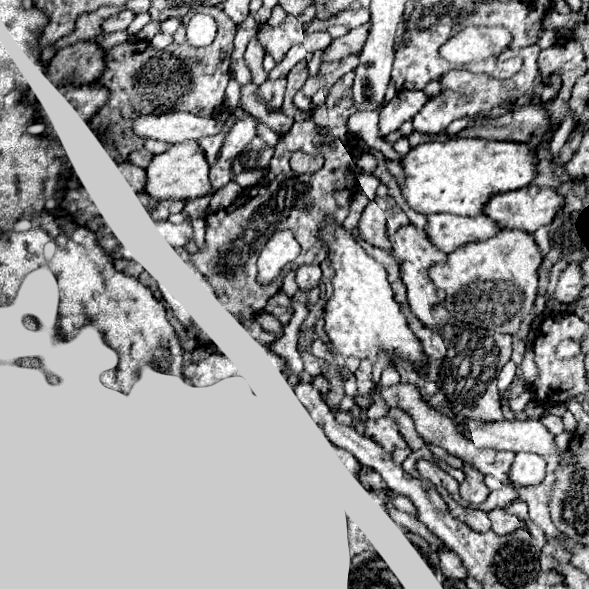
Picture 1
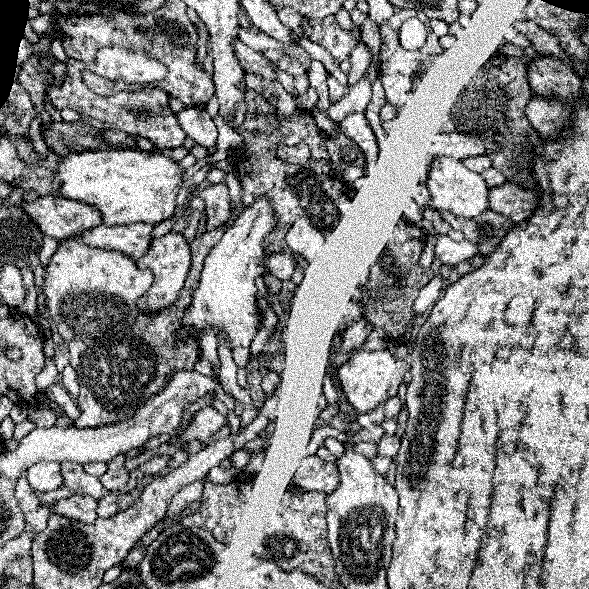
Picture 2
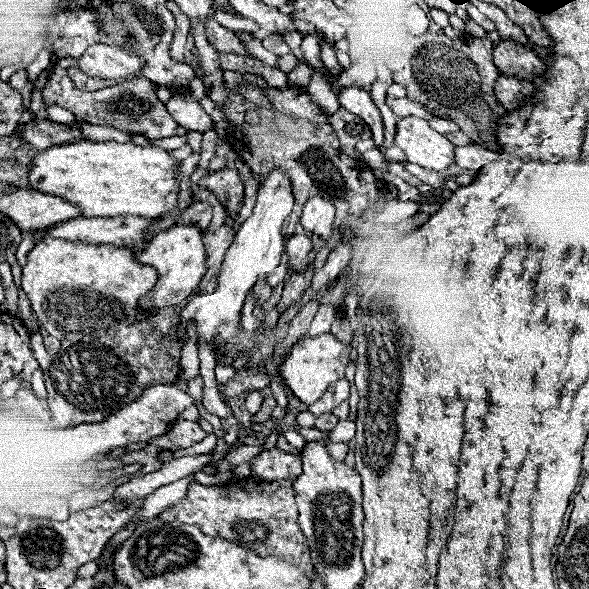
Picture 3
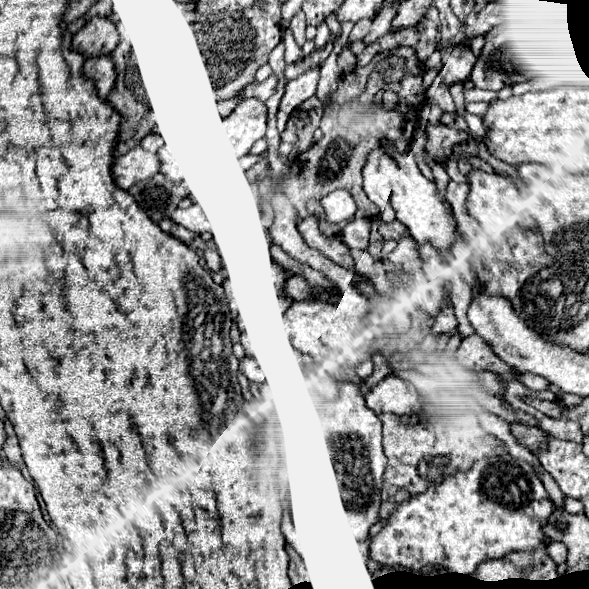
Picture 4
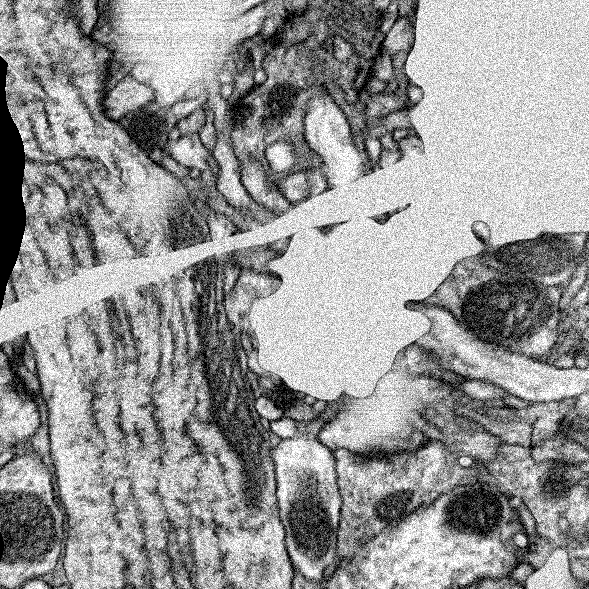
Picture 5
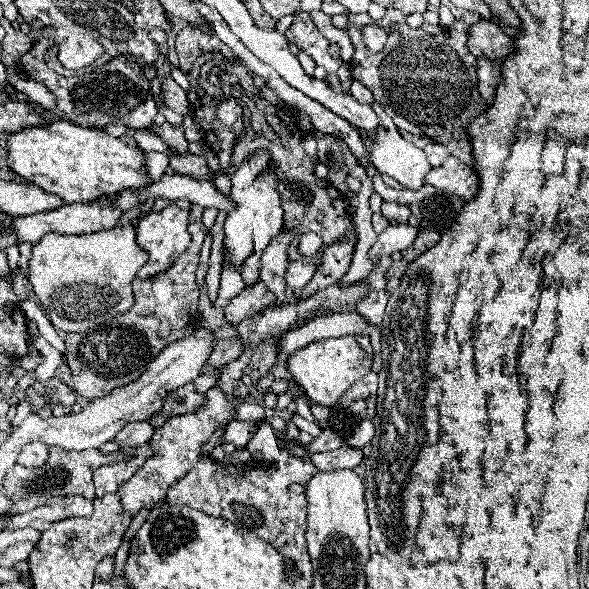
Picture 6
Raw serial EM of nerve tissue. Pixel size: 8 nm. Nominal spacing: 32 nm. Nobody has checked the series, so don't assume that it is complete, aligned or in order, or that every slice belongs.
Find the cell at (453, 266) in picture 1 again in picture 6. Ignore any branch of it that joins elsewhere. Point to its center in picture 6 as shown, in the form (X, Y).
(82, 280)

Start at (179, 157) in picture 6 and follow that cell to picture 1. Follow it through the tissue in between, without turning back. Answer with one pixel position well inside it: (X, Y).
(373, 229)

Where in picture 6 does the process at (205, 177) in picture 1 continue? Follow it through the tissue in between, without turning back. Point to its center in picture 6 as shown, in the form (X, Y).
(390, 154)

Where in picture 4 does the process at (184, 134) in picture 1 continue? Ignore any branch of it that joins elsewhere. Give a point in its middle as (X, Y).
(266, 89)

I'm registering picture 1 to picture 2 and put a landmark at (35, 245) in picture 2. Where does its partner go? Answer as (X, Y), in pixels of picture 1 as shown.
(555, 238)

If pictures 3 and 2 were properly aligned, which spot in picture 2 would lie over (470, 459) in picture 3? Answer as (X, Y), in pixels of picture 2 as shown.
(506, 473)

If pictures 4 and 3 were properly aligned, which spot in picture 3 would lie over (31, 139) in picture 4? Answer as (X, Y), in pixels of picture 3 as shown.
(559, 145)

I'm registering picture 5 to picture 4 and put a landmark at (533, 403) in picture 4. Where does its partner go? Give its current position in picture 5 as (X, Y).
(479, 410)

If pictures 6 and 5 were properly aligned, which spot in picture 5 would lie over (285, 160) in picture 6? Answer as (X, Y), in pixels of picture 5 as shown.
(294, 66)

